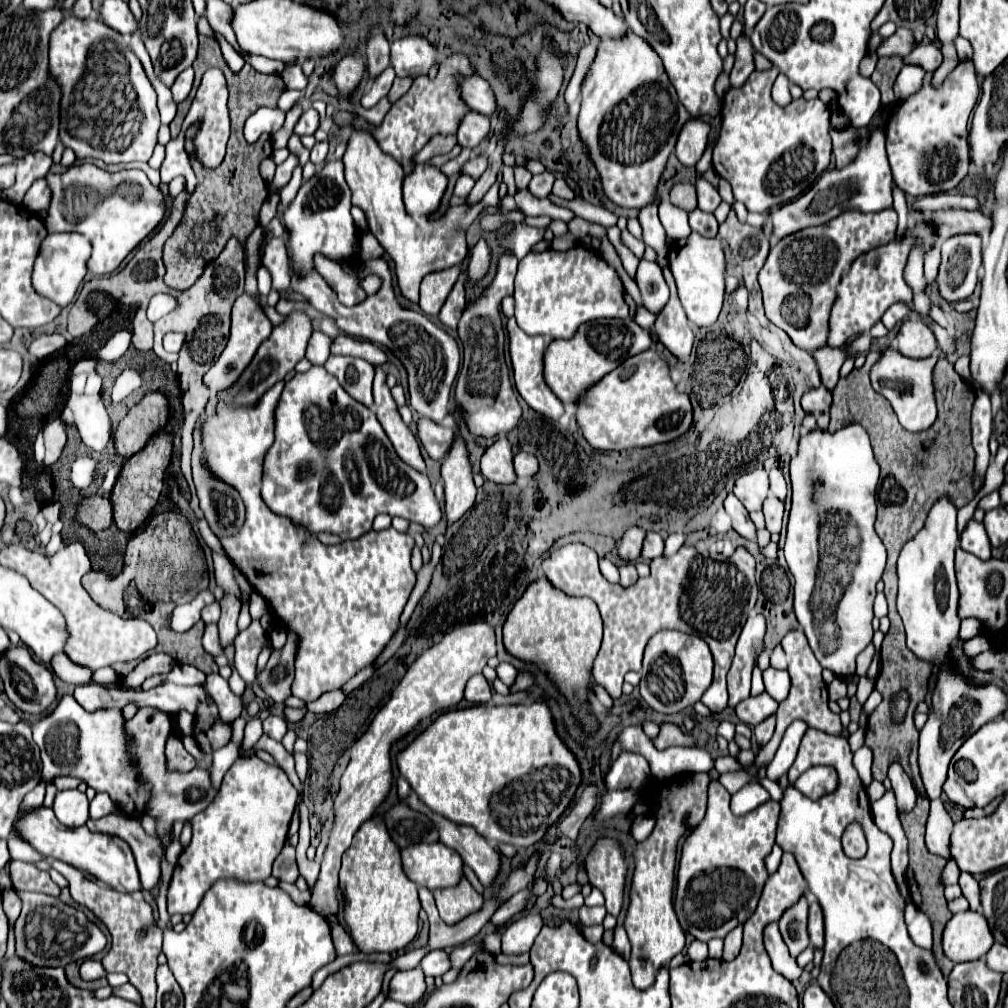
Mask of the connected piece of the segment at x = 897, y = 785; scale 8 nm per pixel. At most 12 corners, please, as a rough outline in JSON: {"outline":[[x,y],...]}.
{"outline":[[901,763],[889,767],[897,809],[911,811],[917,795]]}

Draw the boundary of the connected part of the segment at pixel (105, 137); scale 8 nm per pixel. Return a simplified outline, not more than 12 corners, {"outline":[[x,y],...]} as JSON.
{"outline":[[67,17],[49,43],[77,159],[149,161],[157,93],[129,39]]}

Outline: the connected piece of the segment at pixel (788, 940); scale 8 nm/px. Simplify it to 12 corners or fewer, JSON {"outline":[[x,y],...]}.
{"outline":[[803,895],[779,919],[791,957],[811,945],[809,903]]}

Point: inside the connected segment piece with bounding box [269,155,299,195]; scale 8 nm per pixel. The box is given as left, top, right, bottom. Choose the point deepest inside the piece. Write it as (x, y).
(284, 171)

